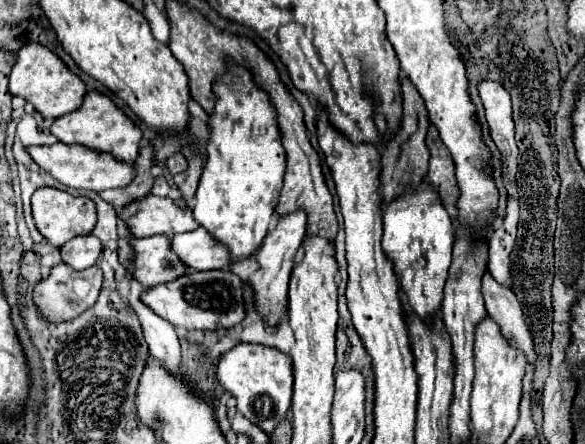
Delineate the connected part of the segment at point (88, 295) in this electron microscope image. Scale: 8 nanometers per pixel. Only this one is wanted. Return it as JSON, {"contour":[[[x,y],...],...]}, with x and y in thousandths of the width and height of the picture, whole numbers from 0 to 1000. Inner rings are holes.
{"contour":[[[97,595],[97,599],[91,599],[87,622],[80,631],[70,631],[60,644],[60,658],[56,658],[60,685],[63,685],[67,703],[77,716],[87,716],[91,725],[121,721],[121,716],[135,712],[138,703],[145,703],[145,694],[162,685],[166,662],[173,653],[173,631],[176,631],[176,617],[166,599],[156,599],[156,604],[145,604],[145,608],[132,613],[132,608],[118,604],[115,595]]]}

